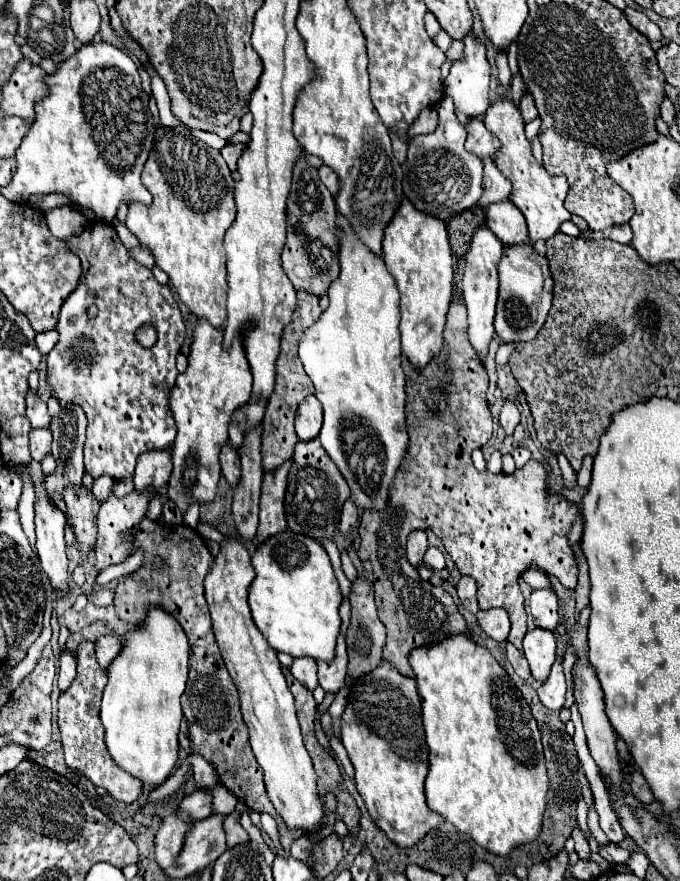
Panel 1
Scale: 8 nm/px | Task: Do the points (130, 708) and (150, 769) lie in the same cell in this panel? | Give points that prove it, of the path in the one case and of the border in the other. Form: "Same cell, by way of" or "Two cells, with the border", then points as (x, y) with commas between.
Same cell, by way of (149, 763)

